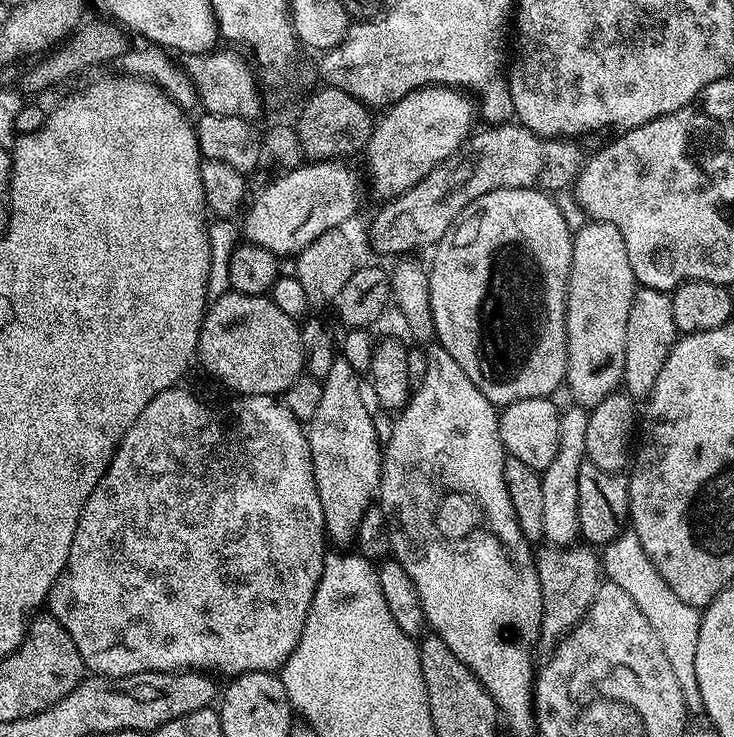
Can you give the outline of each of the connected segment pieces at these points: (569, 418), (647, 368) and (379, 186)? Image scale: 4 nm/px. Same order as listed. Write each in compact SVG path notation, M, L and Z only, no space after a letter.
M579 406L564 408L560 417L560 450L554 462L542 472L542 522L544 540L552 546L572 546L581 535L579 474L586 463L589 409Z
M641 287L632 303L630 322L626 332L628 345L624 359L623 383L626 388L628 384L626 392L629 397L647 397L651 393L666 358L670 354L672 345L676 343L677 339L678 329L674 322L671 295L667 292L660 292L657 288Z
M422 87L405 94L384 112L381 120L379 117L366 149L368 176L378 195L401 196L463 146L473 131L472 112L474 116L473 101L464 96L468 97L455 87Z

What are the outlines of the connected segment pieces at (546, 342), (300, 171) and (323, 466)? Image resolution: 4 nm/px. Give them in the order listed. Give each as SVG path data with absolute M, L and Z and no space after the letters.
M503 188L494 190L490 194L482 194L452 225L452 230L442 237L431 253L432 264L428 268L428 289L430 290L430 306L432 307L432 323L434 336L440 339L445 353L466 370L470 382L486 394L486 398L497 406L507 406L519 400L543 400L551 397L556 387L565 383L568 374L568 335L564 321L568 311L568 275L572 261L573 229L568 229L568 220L564 212L555 204L553 197L546 192L539 192L533 188Z
M331 160L305 162L298 168L280 174L284 176L266 185L257 194L256 201L247 205L243 213L244 224L242 220L243 239L249 244L257 244L275 252L277 257L292 258L326 230L353 219L356 184L342 165Z
M337 358L322 382L324 389L318 414L314 414L306 428L324 511L324 530L327 539L336 544L357 543L363 518L380 491L384 467L382 436L380 440L376 424L368 413L368 404L360 393L360 380L361 373L349 360Z

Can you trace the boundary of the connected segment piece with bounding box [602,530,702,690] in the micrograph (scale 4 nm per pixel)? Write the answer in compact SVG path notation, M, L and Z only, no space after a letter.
M624 531L618 539L603 549L602 572L611 583L626 590L626 594L634 598L642 614L646 614L646 618L660 636L666 656L670 658L670 664L674 666L681 686L686 690L692 690L692 687L695 689L698 684L696 659L699 654L701 609L682 602L682 598L678 598L678 594L670 590L662 574L658 574L654 562L650 562L646 550L642 550L642 542L635 531Z

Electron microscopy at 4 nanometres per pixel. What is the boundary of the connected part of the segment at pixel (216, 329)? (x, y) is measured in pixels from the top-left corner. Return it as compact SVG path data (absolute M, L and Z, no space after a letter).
M231 290L223 292L221 296L215 297L207 305L204 313L204 321L200 327L200 346L198 349L199 363L204 363L204 368L212 376L217 376L222 383L228 388L233 388L236 394L240 396L274 396L279 397L284 393L297 378L302 375L306 368L306 353L304 351L304 338L302 335L301 325L297 321L290 318L290 314L282 314L282 310L278 310L278 306L267 295L251 296L250 294L242 294L241 292L233 292Z

